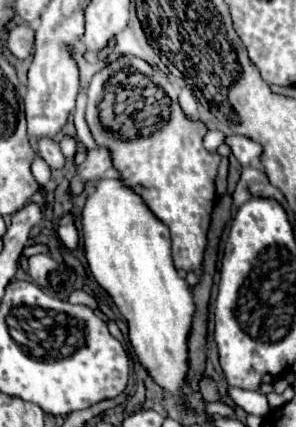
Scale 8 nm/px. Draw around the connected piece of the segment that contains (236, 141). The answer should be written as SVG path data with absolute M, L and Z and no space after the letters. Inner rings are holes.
M230 135L226 139L226 143L230 145L234 157L240 161L240 165L248 167L252 165L254 161L260 163L260 157L262 157L262 145L258 145L256 141L248 139L248 137L242 137L242 135Z

